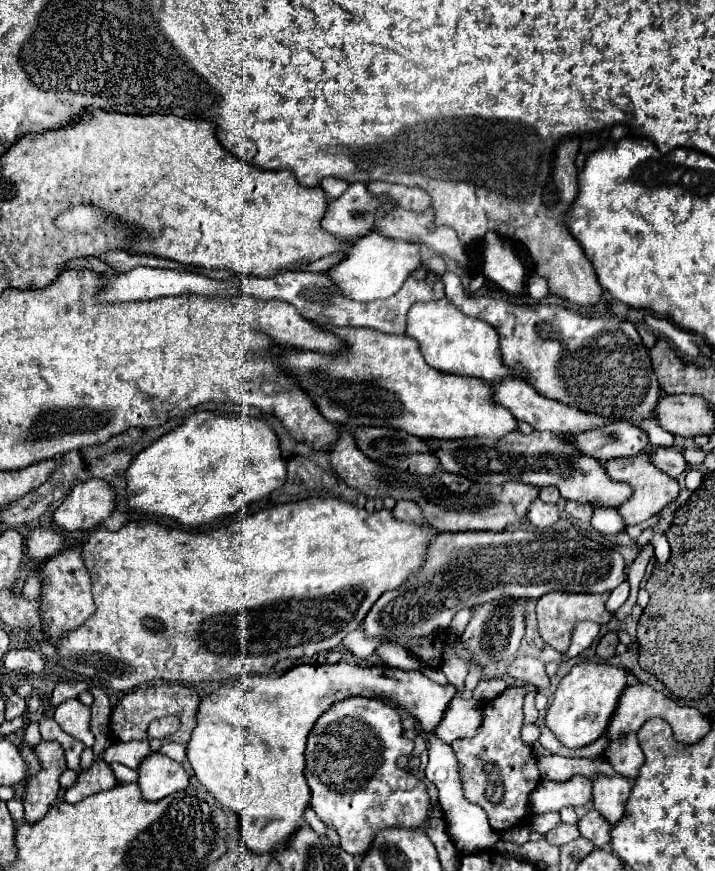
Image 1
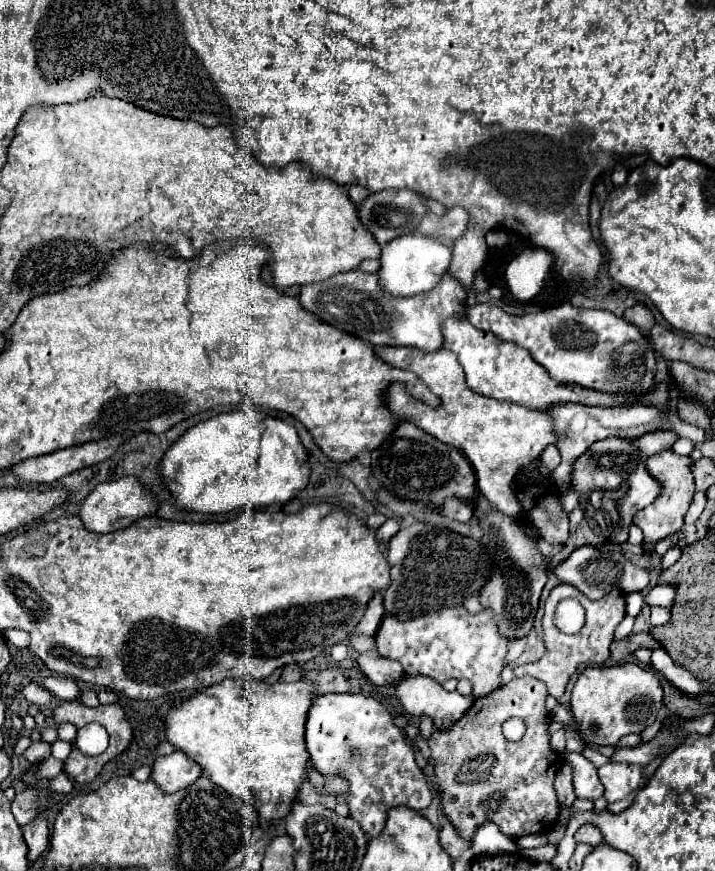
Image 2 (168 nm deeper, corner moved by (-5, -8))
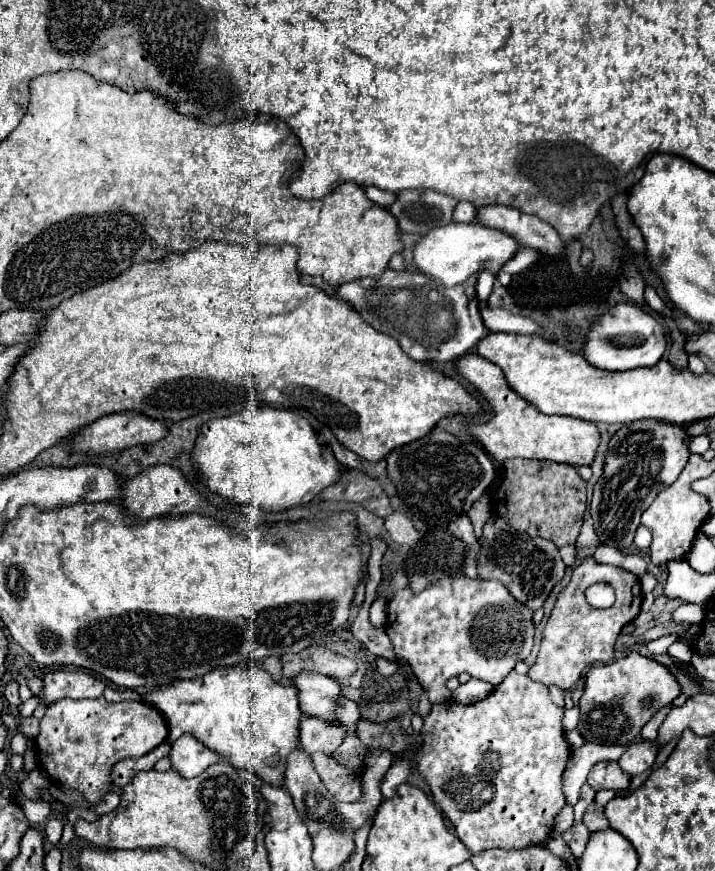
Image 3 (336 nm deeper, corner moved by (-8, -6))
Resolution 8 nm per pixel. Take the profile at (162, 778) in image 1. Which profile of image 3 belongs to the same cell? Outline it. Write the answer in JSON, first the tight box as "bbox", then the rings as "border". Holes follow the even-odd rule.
{"bbox":[170,733,222,779],"border":[[[186,733],[184,737],[172,743],[170,759],[172,759],[172,769],[176,769],[182,777],[190,779],[190,777],[200,775],[206,767],[214,765],[222,757],[218,753],[212,753],[206,745],[200,745],[196,737]]]}

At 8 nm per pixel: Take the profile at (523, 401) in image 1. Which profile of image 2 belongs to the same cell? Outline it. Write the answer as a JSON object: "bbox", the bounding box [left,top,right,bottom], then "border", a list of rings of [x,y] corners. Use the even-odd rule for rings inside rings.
{"bbox":[547,403,667,491],"border":[[[561,403],[561,407],[553,407],[553,411],[547,411],[547,415],[553,419],[553,427],[557,431],[557,449],[561,453],[561,465],[553,471],[553,481],[561,491],[569,489],[569,463],[583,455],[591,443],[607,437],[635,439],[647,435],[649,431],[663,431],[663,423],[667,419],[667,415],[663,415],[657,407],[641,403],[633,403],[627,407],[577,407],[573,403]]]}

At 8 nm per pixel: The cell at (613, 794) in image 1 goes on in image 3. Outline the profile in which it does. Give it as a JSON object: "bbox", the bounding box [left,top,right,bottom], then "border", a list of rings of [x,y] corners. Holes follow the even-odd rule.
{"bbox":[620,739,658,777],"border":[[[642,739],[642,741],[636,741],[632,743],[626,753],[620,757],[620,765],[626,773],[630,773],[632,777],[646,771],[648,767],[654,765],[656,761],[656,755],[658,755],[658,747],[654,745],[654,741],[648,741],[648,739]]]}

